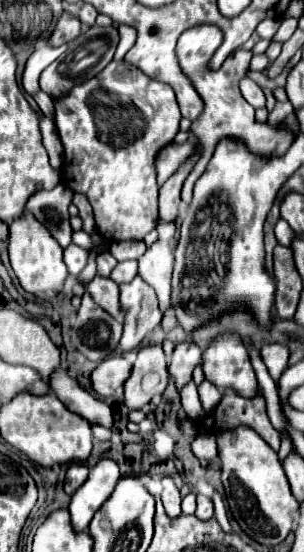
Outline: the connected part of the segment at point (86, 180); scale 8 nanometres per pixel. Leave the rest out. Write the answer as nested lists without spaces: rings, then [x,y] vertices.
[[[111,60],[97,76],[75,86],[65,98],[55,102],[55,128],[63,144],[63,182],[73,192],[81,192],[93,206],[97,232],[107,240],[143,240],[155,228],[157,192],[153,160],[179,130],[181,112],[175,94],[163,82],[145,76],[127,62]]]

